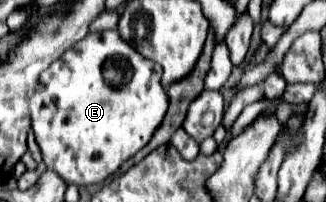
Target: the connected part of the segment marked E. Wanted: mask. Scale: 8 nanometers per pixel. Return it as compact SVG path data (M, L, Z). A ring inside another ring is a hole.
M118 31L88 33L82 41L70 47L58 61L40 73L38 87L30 101L32 131L42 151L46 169L58 173L66 183L74 185L96 185L114 175L120 165L136 155L160 127L166 117L170 99L162 87L162 67L142 57L132 45L126 45ZM116 57L116 85L108 83L104 69L108 59Z

